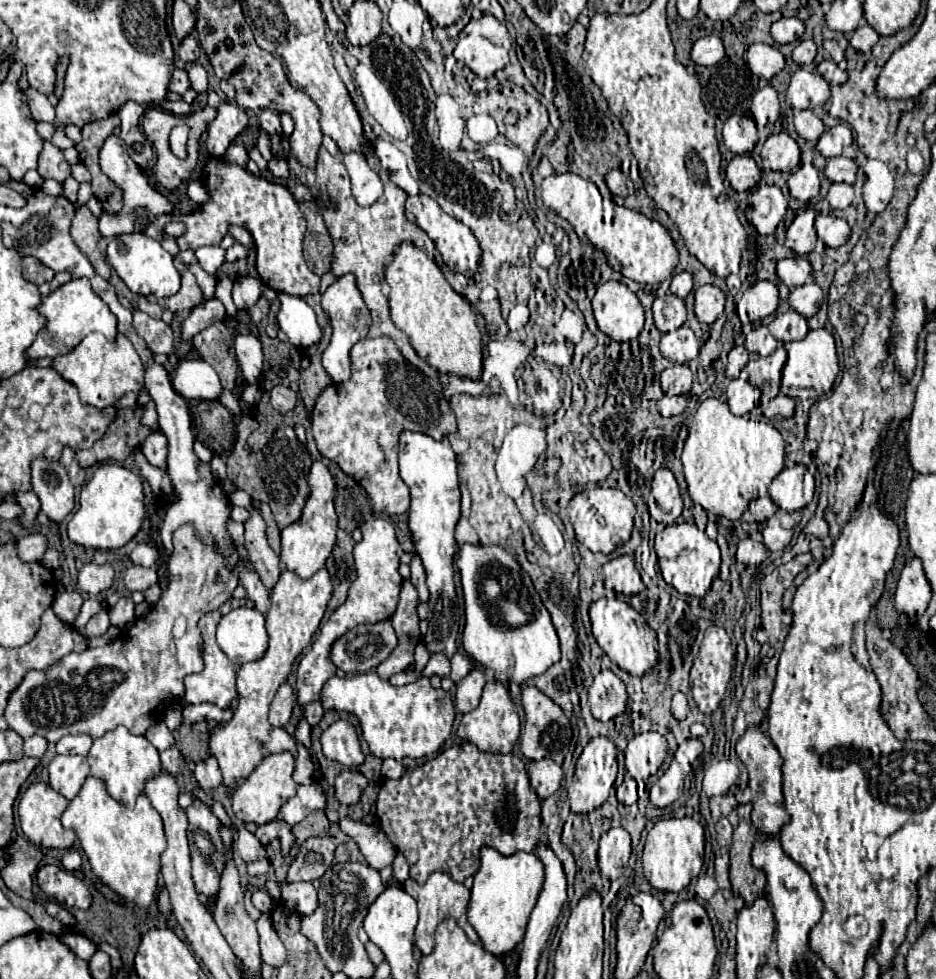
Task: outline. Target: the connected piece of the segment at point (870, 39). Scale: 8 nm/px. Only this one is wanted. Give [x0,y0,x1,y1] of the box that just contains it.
[850,22,880,52]

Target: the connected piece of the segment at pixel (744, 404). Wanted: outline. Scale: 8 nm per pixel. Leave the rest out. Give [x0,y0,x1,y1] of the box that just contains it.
[726,372,760,416]

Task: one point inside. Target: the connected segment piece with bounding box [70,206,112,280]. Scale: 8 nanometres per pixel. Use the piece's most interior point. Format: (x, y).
(84, 231)

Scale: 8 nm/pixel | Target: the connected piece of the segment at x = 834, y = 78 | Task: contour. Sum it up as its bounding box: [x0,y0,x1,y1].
[818,60,846,82]

